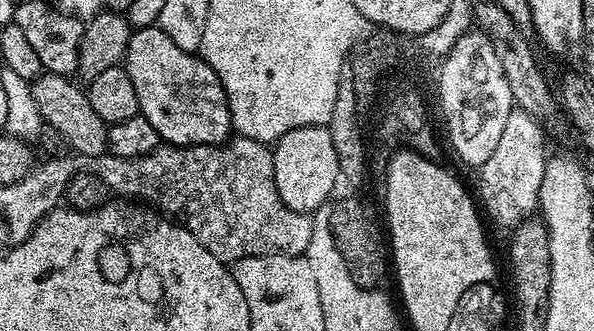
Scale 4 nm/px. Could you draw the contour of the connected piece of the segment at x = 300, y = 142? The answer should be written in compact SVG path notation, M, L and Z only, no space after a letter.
M329 127L293 128L275 143L274 177L277 192L286 206L297 212L307 214L317 211L331 194L336 182L340 180L340 166L337 150Z

